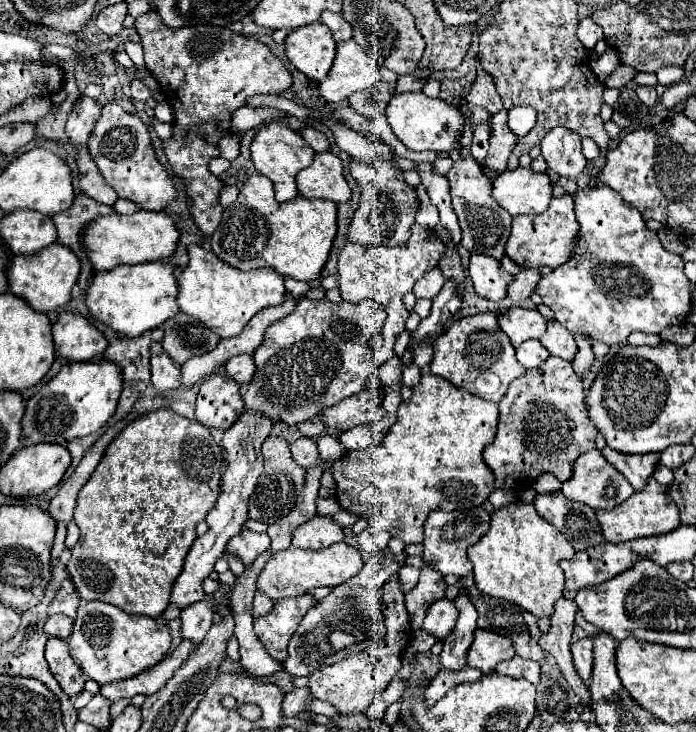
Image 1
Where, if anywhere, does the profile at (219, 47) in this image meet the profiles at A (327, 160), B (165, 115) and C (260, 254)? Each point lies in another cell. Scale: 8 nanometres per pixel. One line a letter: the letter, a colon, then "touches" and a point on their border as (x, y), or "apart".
A: apart
B: touches (172, 109)
C: touches (218, 224)

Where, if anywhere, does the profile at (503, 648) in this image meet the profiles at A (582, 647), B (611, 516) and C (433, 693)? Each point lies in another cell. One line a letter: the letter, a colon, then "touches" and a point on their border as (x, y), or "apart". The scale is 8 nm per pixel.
A: apart
B: apart
C: touches (475, 668)

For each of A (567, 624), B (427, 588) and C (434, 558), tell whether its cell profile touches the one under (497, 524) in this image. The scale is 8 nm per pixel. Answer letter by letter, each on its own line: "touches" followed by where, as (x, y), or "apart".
A: touches (553, 606)
B: apart
C: touches (475, 543)

